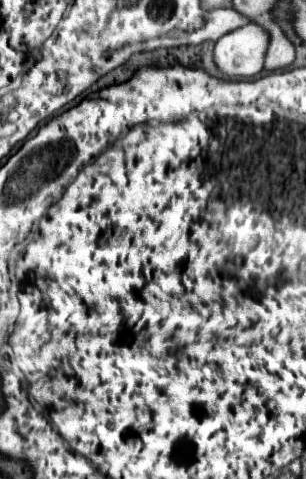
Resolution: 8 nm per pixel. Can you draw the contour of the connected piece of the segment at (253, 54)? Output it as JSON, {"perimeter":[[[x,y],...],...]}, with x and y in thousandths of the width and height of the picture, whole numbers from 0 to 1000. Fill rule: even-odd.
{"perimeter":[[[797,52],[719,77],[699,94],[699,132],[745,161],[824,161],[856,148],[876,69],[843,52]]]}

